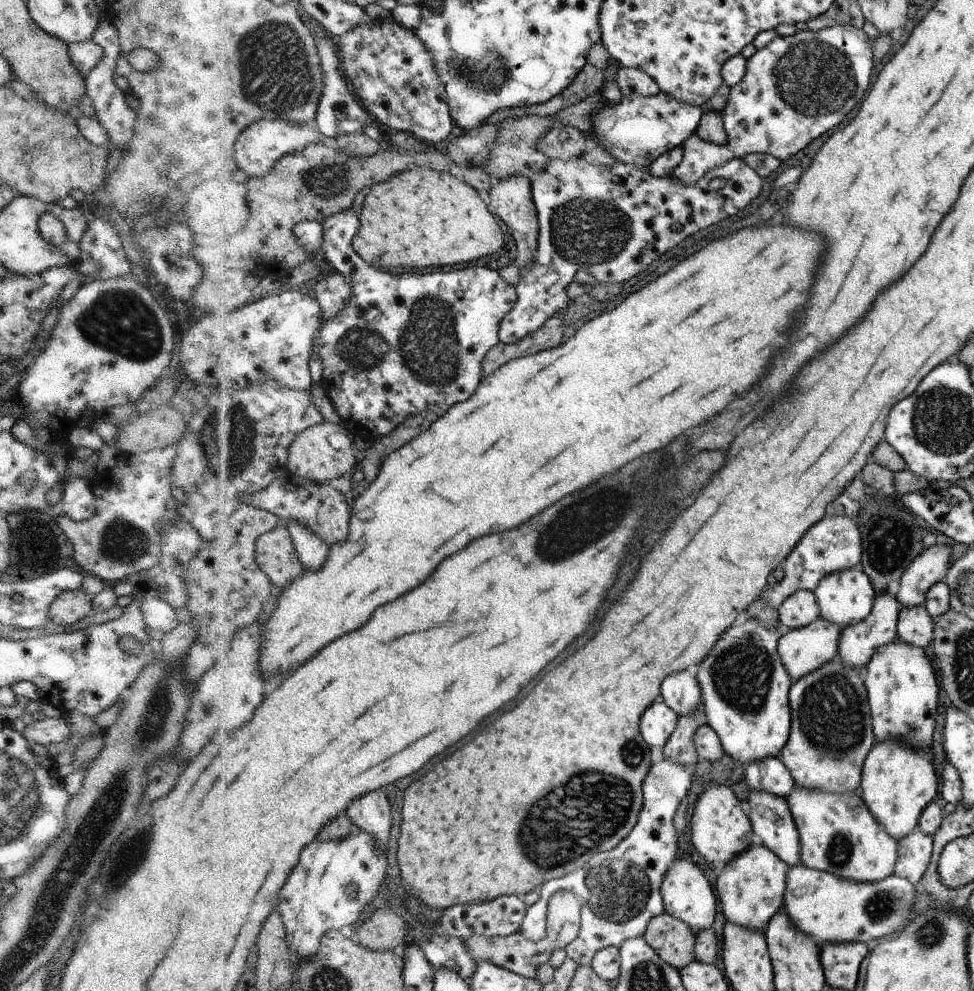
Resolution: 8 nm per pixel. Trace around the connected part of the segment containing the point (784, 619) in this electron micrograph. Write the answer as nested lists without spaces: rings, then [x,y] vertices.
[[[802,590],[791,595],[782,602],[779,622],[789,631],[805,628],[813,624],[820,616],[820,606],[817,604],[816,594]]]

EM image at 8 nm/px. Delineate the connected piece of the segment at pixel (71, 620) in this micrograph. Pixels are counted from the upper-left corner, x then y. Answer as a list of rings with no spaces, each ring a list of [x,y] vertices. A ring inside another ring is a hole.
[[[83,588],[62,592],[50,604],[47,618],[54,626],[72,626],[93,613],[91,601]]]

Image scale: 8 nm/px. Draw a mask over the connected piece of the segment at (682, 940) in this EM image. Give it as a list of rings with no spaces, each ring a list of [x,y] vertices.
[[[668,913],[656,916],[644,938],[654,952],[678,971],[694,962],[694,934],[688,925]]]

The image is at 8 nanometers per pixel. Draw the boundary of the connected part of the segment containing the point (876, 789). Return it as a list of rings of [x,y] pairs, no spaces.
[[[887,741],[876,743],[864,761],[859,794],[869,812],[897,842],[916,829],[922,810],[929,807],[932,798],[938,794],[938,778],[932,766],[932,756],[926,751],[931,751],[931,748],[912,749],[898,741]]]

